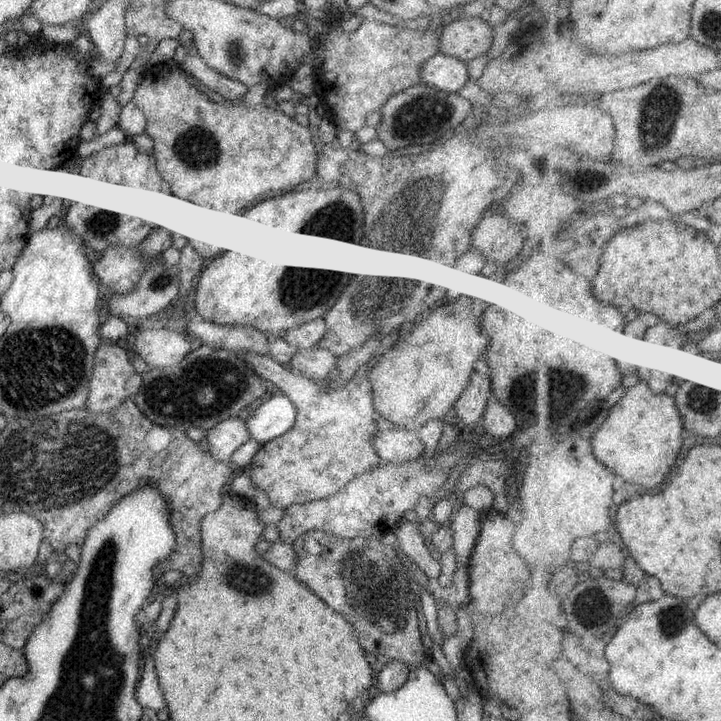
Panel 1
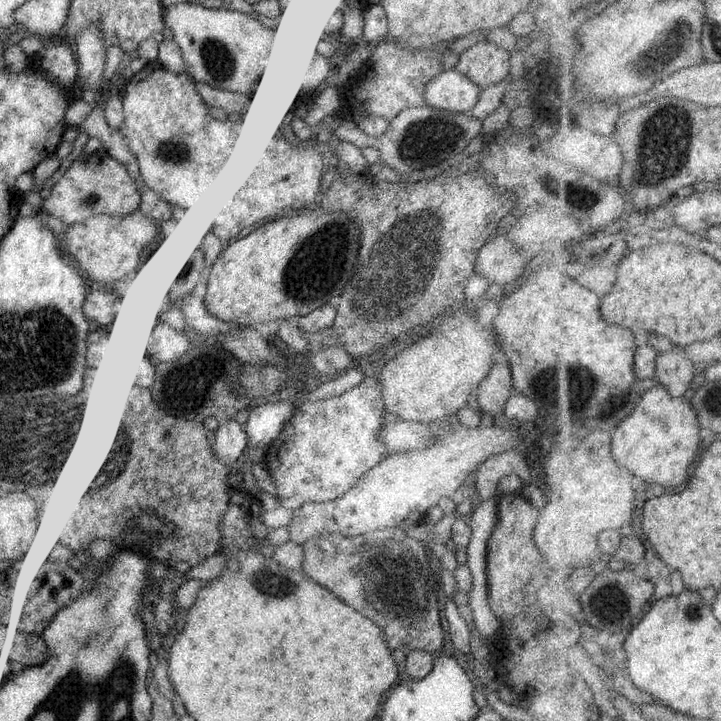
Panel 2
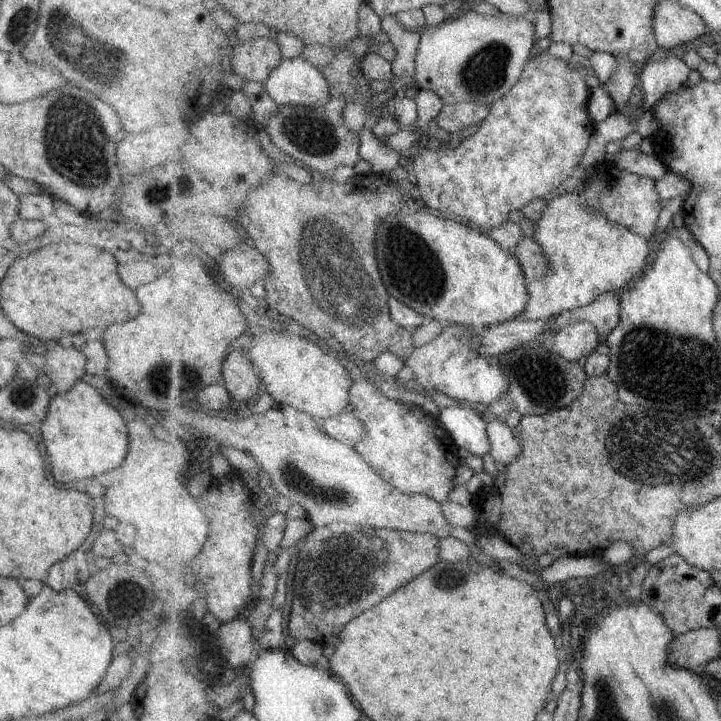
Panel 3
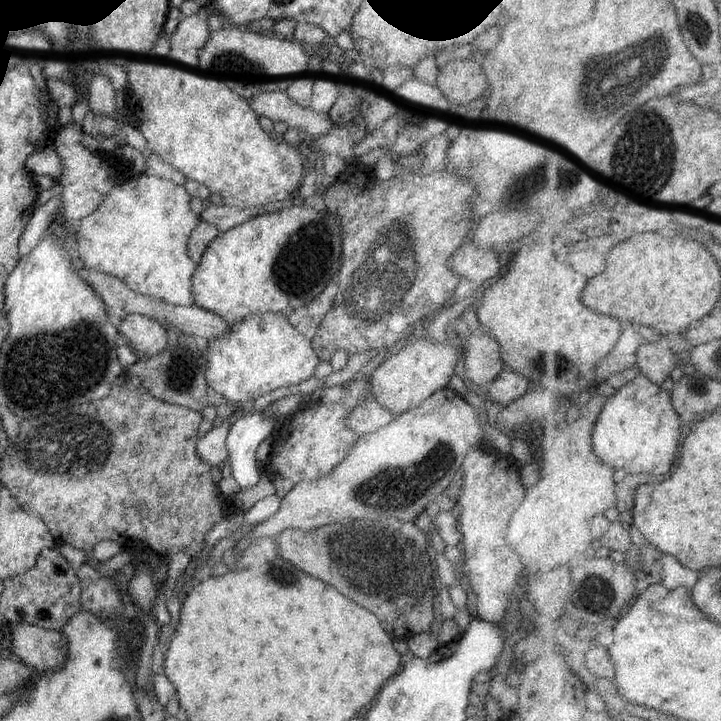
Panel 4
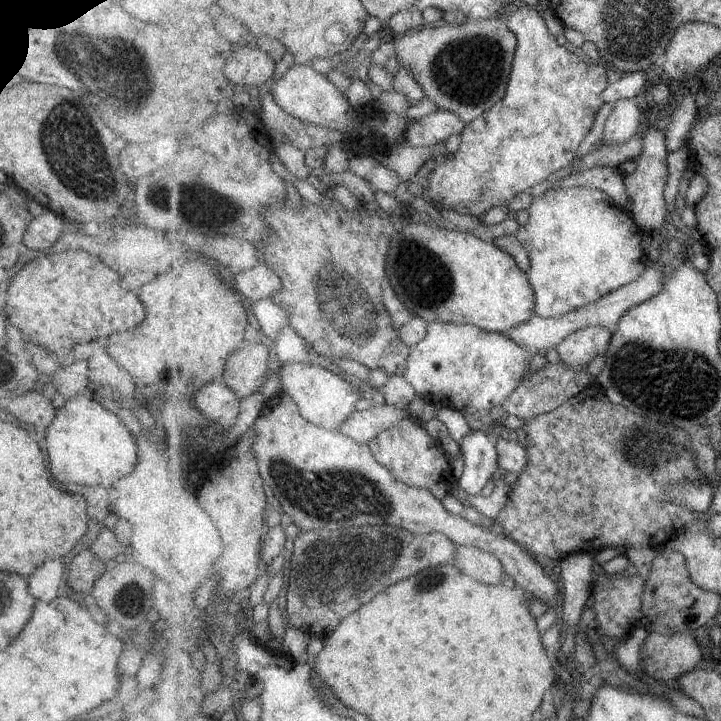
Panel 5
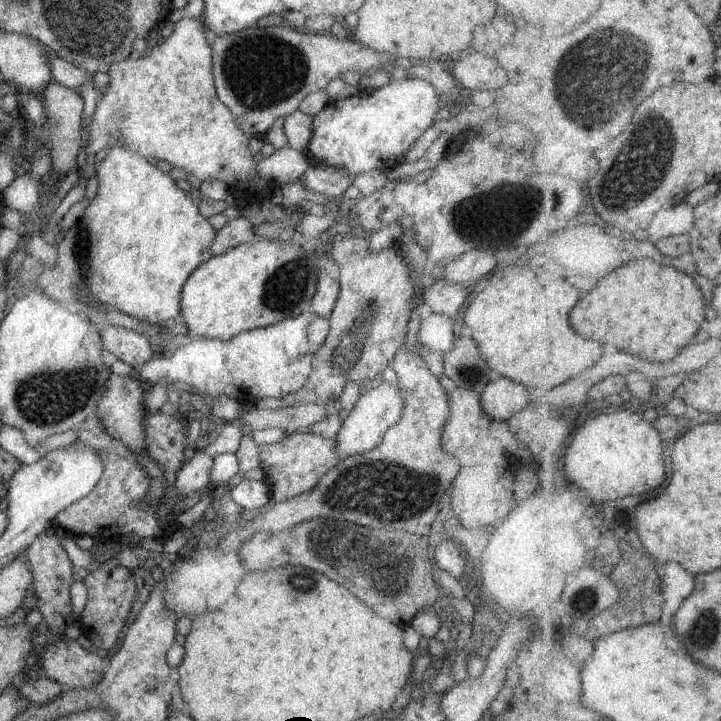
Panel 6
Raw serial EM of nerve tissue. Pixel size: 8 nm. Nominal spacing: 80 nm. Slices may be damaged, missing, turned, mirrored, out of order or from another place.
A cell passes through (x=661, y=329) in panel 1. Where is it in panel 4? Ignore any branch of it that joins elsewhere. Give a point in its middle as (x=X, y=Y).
(x=657, y=361)

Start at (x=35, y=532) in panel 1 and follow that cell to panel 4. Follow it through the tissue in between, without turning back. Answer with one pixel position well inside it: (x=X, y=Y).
(x=10, y=539)

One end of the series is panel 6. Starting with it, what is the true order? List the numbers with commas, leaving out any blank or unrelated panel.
6, 5, 4, 3, 2, 1

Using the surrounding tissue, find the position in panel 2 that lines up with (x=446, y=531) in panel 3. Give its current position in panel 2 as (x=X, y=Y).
(x=286, y=537)

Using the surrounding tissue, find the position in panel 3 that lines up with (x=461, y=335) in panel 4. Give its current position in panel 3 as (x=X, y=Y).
(x=262, y=347)

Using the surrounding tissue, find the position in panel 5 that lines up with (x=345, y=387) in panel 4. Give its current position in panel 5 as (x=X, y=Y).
(x=377, y=396)

